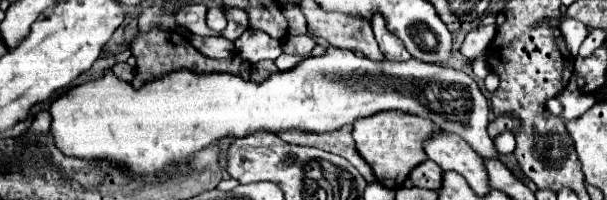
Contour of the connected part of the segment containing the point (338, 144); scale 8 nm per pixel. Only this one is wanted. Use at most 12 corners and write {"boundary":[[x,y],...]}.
{"boundary":[[353,125],[334,133],[280,131],[286,143],[318,147],[348,159],[368,183],[374,171],[356,151]]}

